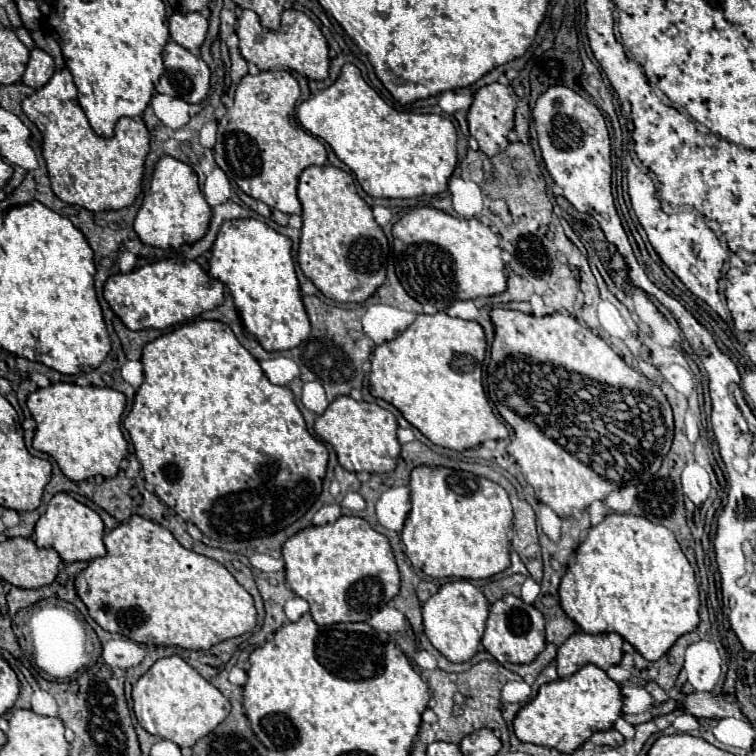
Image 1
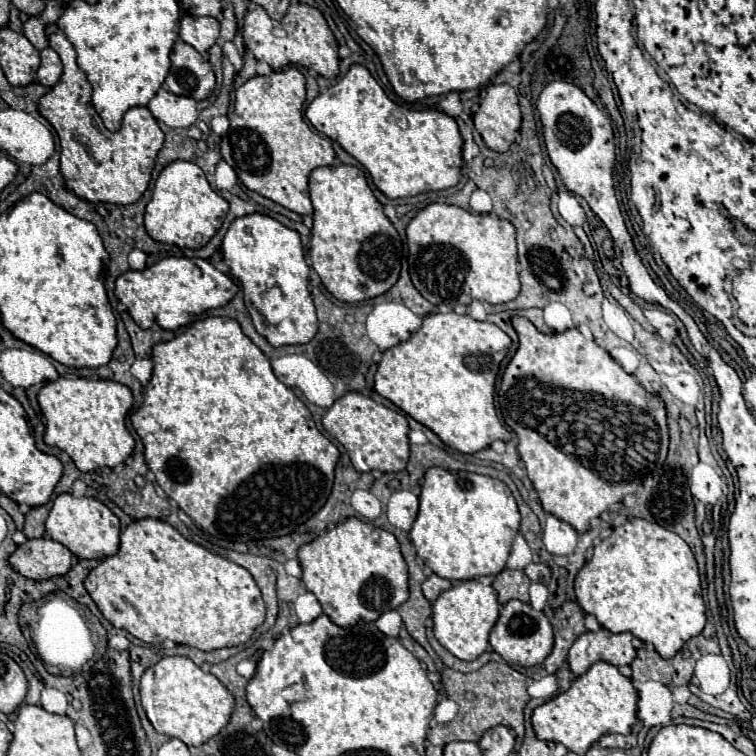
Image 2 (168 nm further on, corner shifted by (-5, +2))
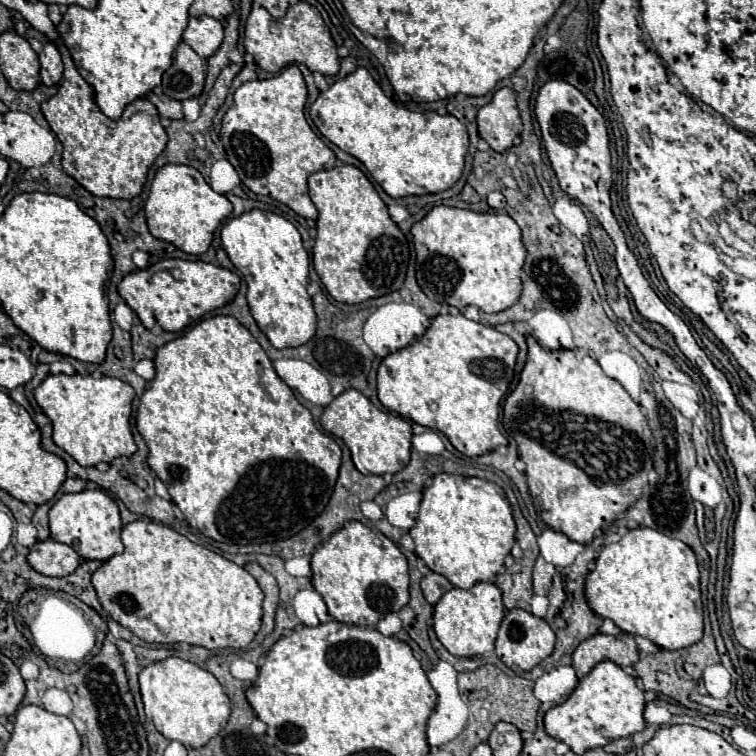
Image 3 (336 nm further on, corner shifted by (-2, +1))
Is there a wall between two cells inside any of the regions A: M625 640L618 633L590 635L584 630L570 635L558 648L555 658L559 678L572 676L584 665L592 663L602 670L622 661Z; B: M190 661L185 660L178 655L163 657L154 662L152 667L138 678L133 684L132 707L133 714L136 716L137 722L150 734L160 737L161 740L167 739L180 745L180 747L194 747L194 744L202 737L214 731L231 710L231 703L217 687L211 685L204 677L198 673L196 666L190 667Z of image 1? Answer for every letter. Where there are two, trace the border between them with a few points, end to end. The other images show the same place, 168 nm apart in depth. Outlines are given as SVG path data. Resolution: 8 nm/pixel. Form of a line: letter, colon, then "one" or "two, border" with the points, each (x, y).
A: one
B: one

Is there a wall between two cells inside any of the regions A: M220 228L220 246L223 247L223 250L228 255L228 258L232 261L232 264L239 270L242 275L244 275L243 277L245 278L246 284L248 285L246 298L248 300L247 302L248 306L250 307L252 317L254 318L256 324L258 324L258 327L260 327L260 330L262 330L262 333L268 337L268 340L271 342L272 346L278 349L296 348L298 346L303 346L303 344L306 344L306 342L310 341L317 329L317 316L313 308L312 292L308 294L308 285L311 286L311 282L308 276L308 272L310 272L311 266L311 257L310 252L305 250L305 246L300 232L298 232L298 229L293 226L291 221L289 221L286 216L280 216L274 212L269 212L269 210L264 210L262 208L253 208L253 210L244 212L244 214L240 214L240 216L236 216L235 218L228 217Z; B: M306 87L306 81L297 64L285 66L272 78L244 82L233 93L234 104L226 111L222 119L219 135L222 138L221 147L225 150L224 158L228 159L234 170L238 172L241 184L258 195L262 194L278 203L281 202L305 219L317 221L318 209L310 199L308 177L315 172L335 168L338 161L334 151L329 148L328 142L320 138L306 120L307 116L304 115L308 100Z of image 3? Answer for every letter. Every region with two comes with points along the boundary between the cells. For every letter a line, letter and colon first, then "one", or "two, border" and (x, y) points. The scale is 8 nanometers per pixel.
A: one
B: one

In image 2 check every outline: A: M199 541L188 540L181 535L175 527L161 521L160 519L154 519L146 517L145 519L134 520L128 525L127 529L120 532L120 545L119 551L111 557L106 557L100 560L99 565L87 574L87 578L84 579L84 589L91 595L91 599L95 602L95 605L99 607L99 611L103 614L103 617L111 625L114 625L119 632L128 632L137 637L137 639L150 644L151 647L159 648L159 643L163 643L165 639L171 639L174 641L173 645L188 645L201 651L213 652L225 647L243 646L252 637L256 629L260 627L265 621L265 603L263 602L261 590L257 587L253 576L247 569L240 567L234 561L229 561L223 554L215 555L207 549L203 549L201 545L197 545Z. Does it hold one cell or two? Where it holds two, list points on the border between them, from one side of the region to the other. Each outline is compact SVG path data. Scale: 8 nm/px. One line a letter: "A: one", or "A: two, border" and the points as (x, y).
A: one

